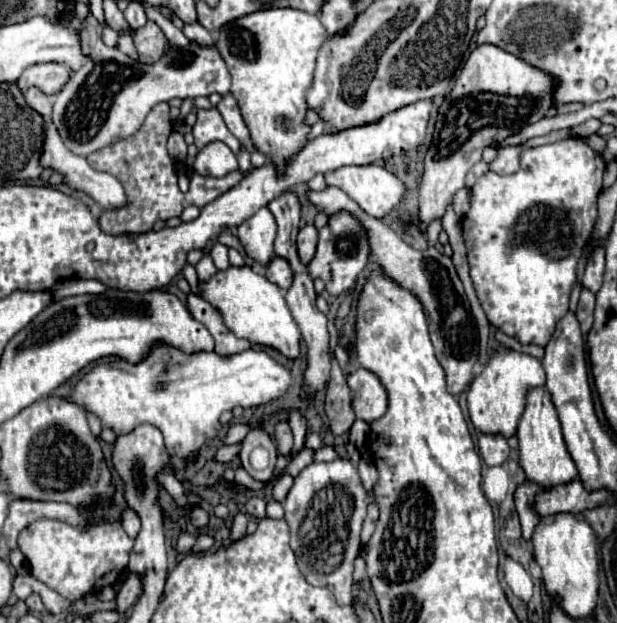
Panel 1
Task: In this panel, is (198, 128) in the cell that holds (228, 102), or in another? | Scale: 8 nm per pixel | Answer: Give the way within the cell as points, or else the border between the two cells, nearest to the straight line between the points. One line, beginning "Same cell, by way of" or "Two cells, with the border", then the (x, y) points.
Two cells, with the border (216, 108), (223, 116), (229, 131), (241, 142), (242, 148)

